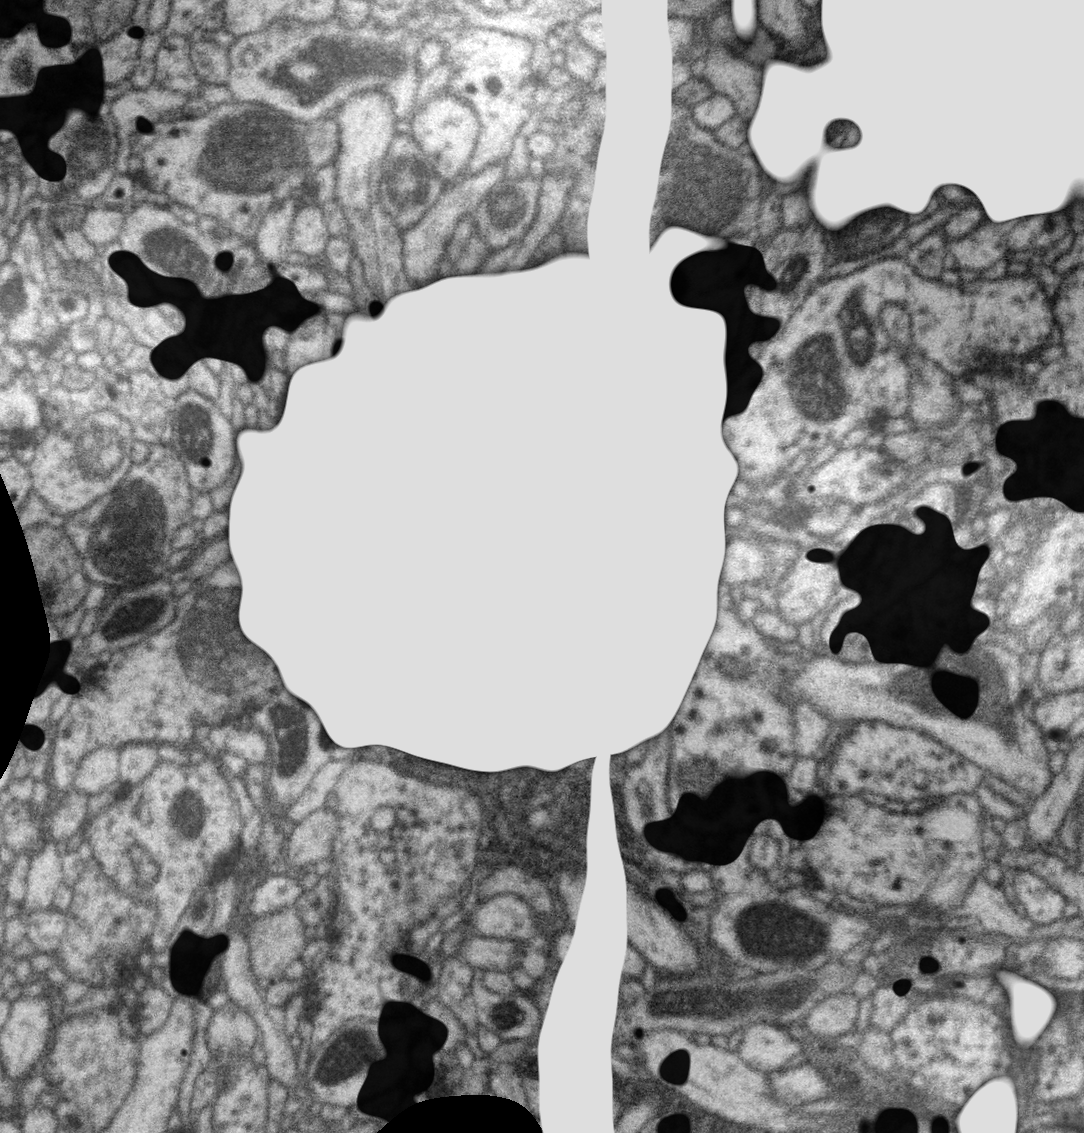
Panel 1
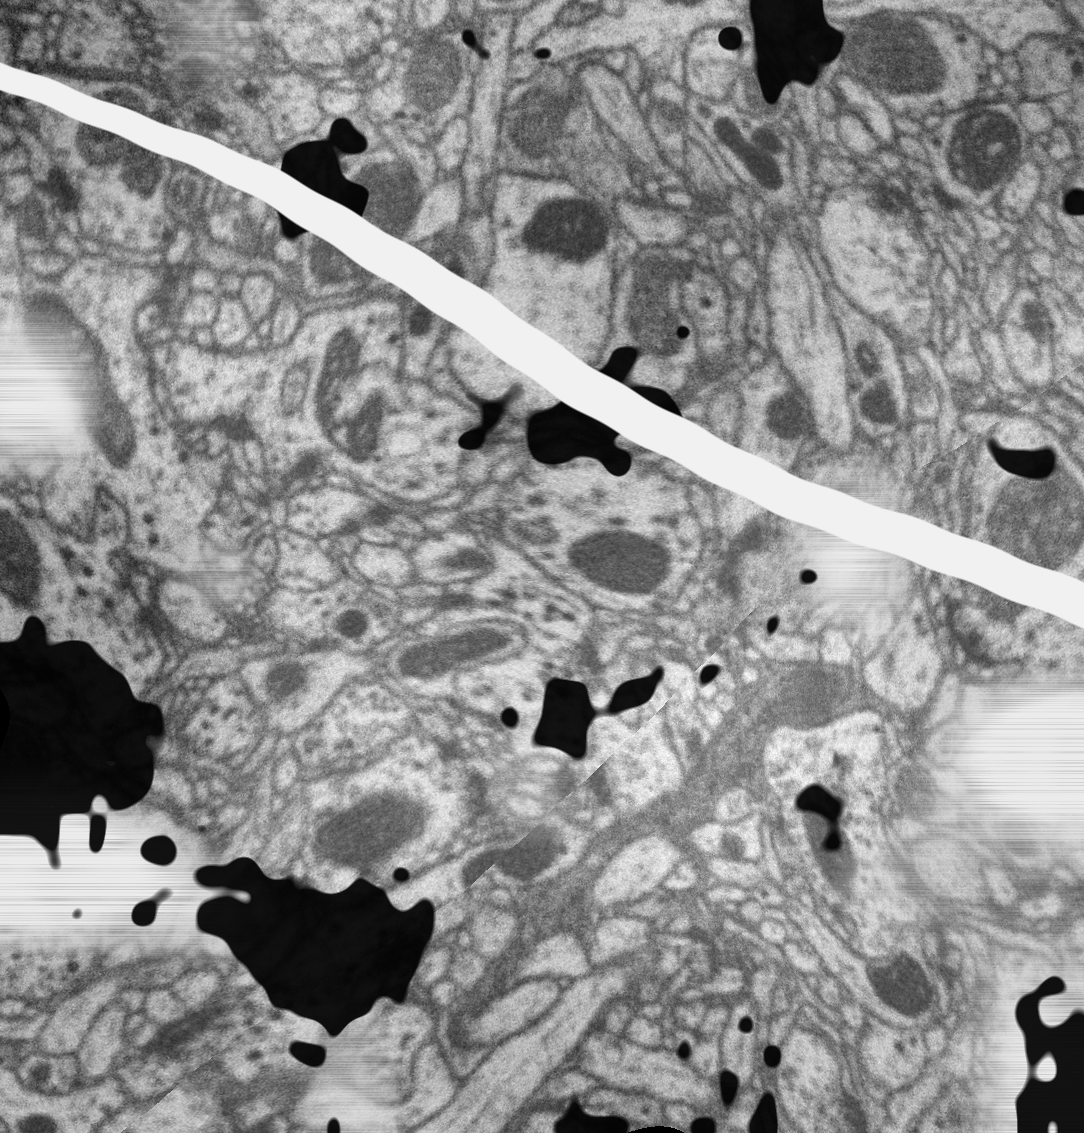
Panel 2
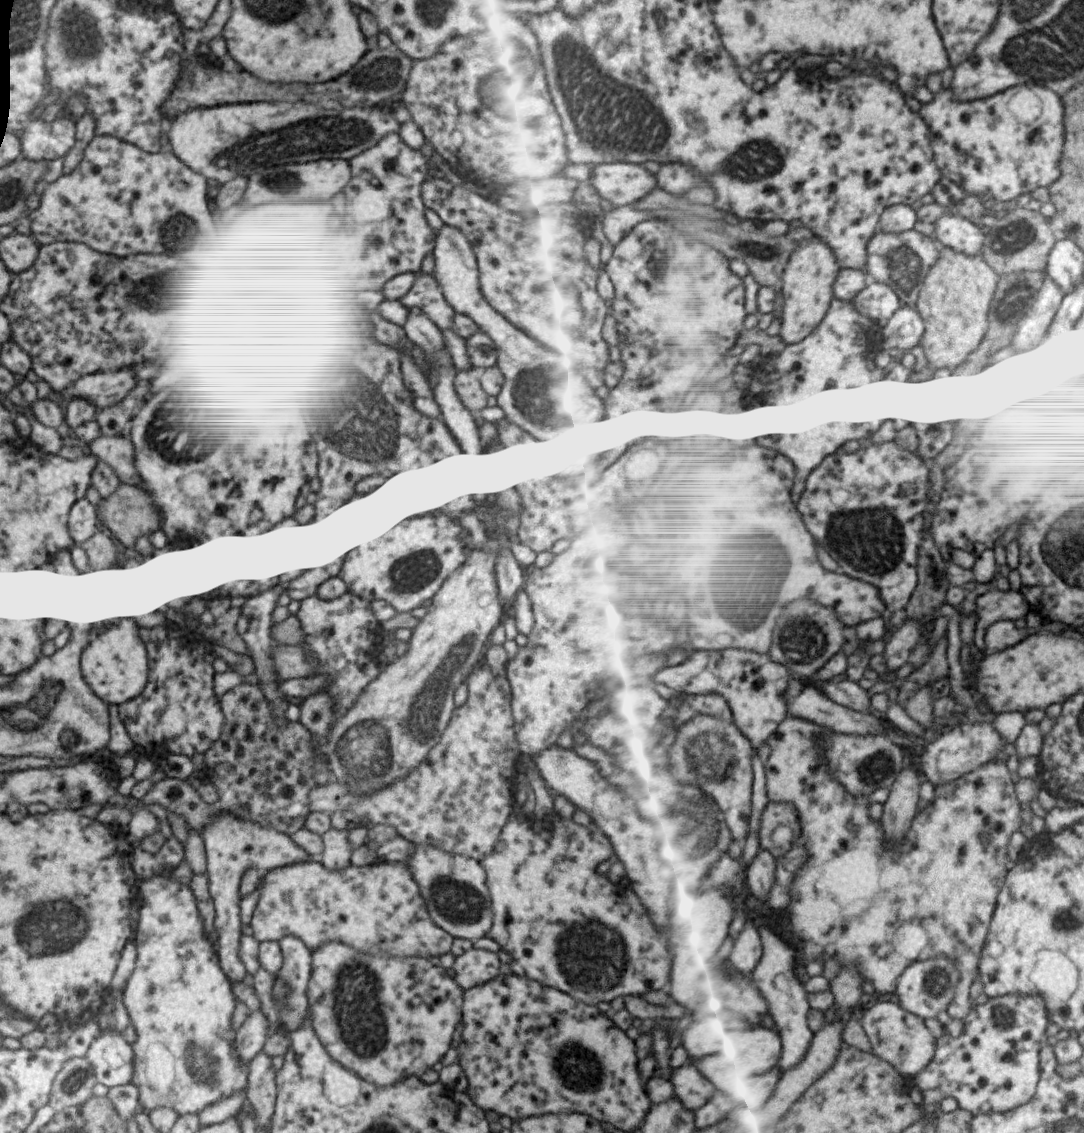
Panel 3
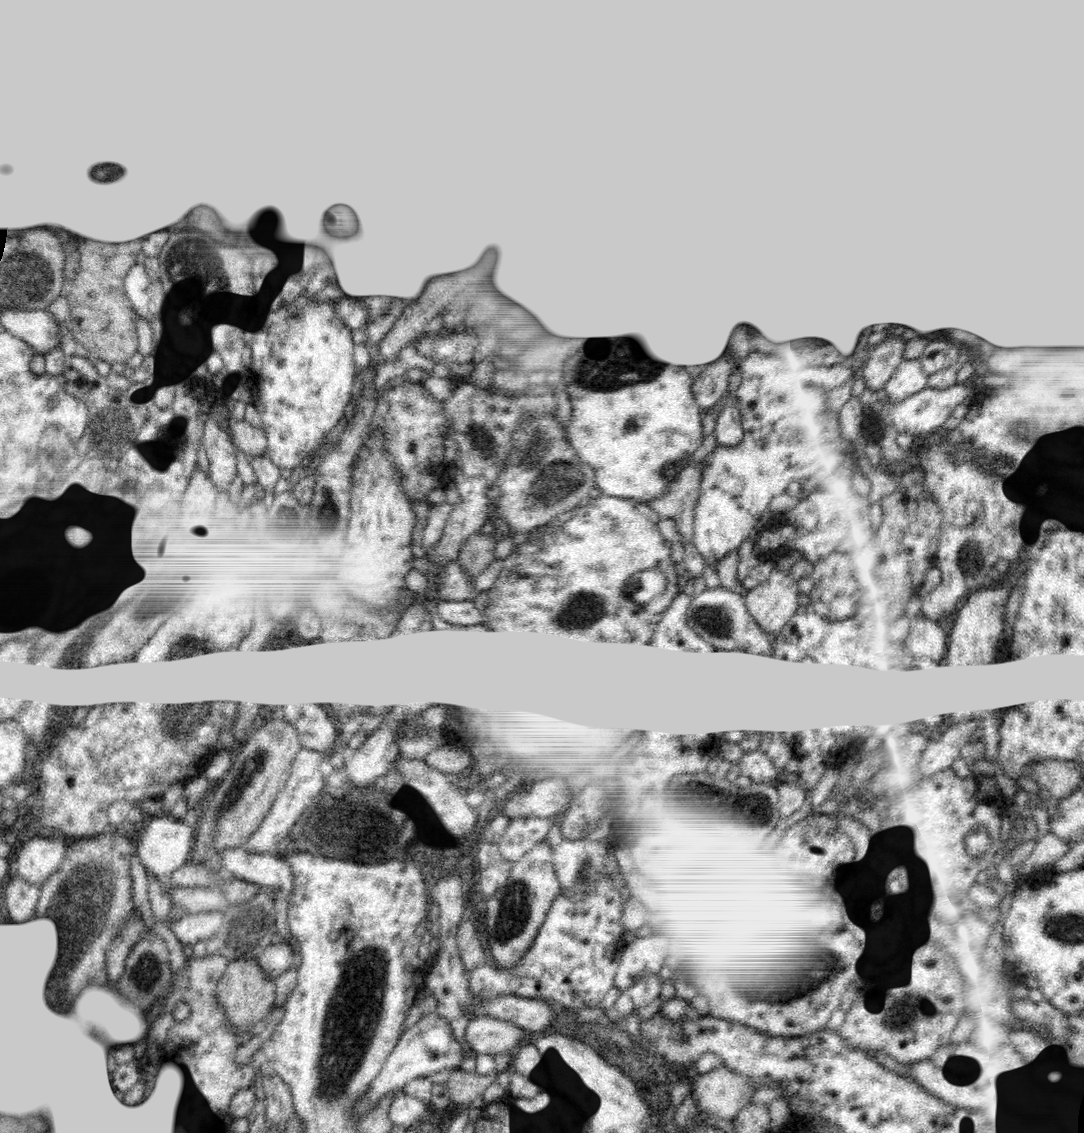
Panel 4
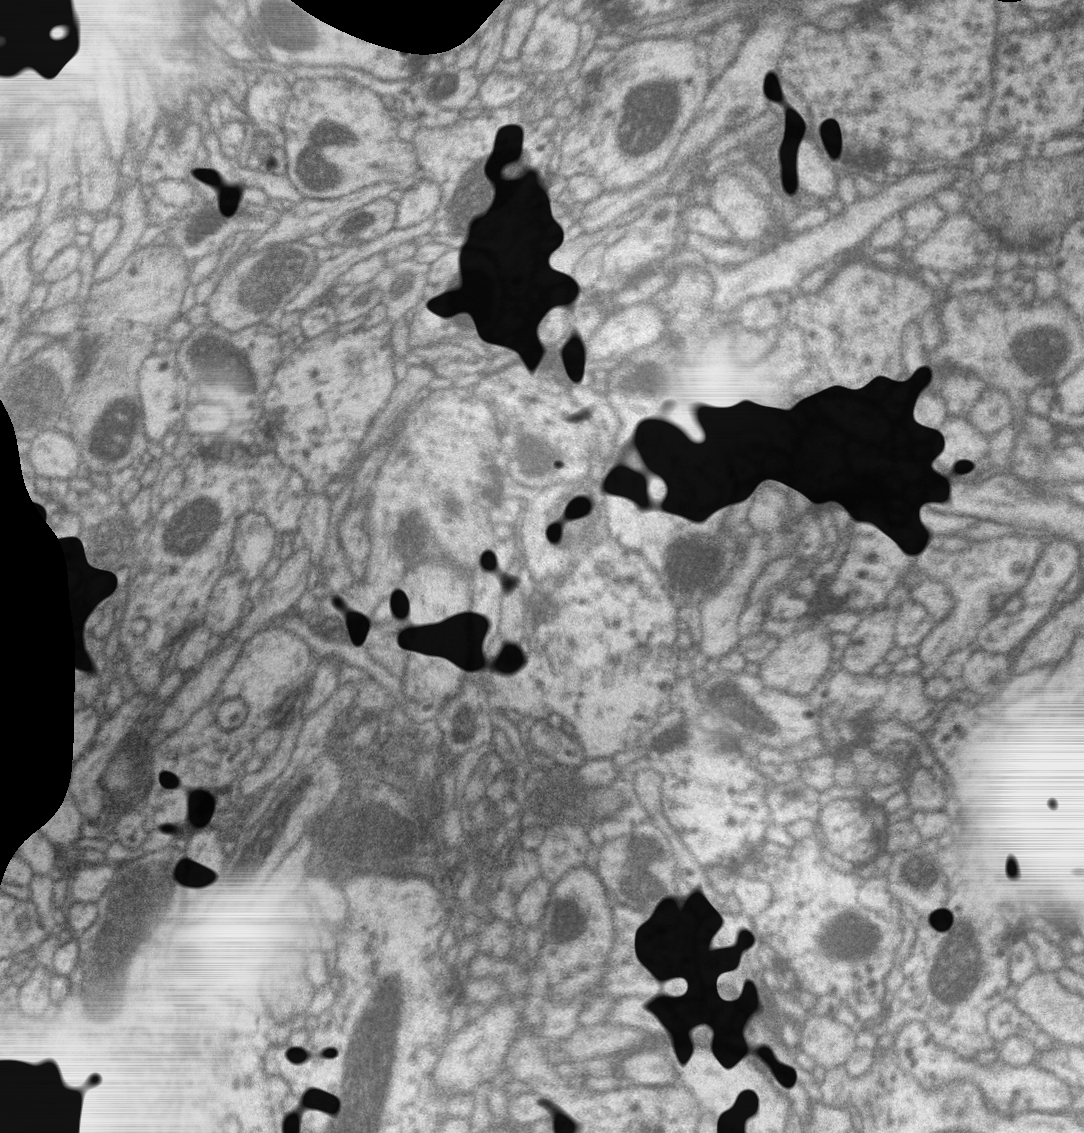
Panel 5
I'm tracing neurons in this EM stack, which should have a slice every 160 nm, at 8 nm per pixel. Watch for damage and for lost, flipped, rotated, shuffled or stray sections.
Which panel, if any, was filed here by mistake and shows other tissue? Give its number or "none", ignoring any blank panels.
3

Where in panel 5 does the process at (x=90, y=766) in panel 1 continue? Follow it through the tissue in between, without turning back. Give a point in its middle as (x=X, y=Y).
(x=91, y=881)

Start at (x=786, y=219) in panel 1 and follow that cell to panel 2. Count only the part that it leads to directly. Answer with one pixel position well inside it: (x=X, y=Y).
(x=439, y=208)

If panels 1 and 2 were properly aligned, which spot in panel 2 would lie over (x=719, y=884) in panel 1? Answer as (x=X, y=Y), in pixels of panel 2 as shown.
(x=596, y=800)

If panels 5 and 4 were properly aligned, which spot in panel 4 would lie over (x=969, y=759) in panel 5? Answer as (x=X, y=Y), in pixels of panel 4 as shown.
(x=923, y=800)

